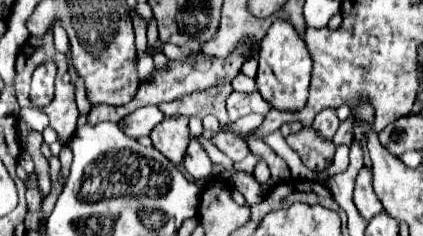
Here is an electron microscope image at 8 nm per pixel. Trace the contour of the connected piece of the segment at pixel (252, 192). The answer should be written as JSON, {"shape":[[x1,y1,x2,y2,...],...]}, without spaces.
{"shape":[[238,172,238,174,232,176,230,184,232,184,232,188,236,188,236,190,246,198,248,206,252,206,252,204,256,204,256,202,262,200,262,190,260,190,258,182,256,182,250,174]]}

